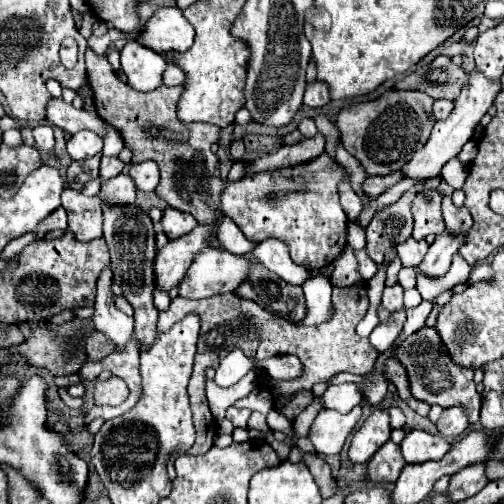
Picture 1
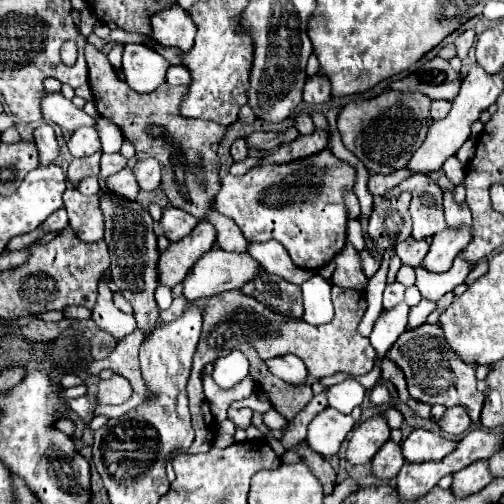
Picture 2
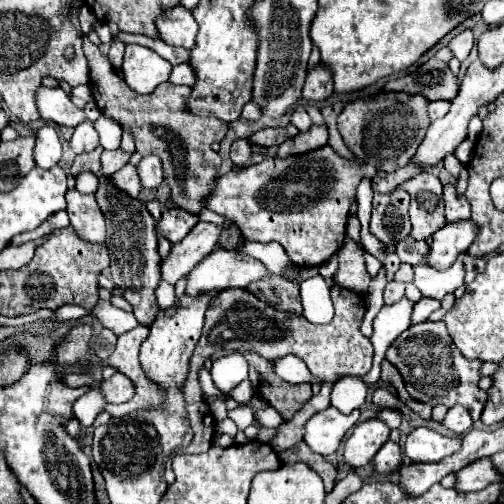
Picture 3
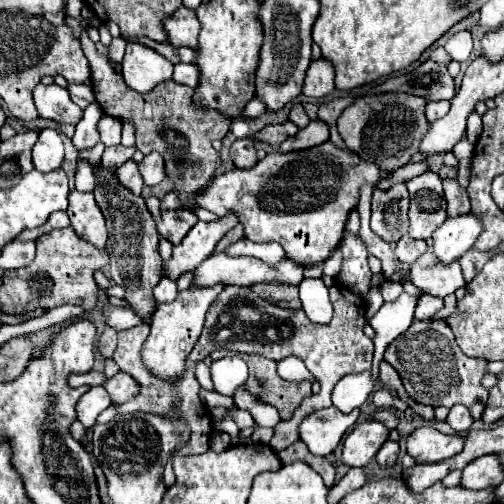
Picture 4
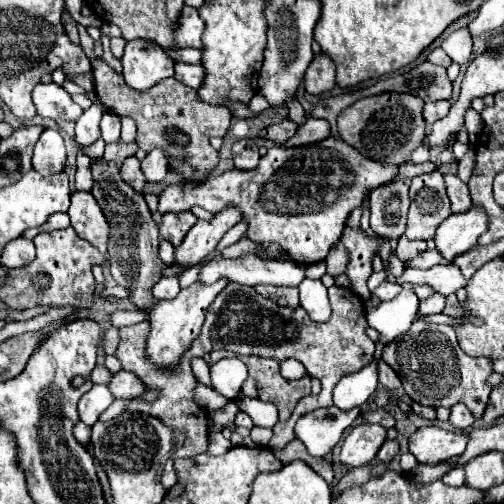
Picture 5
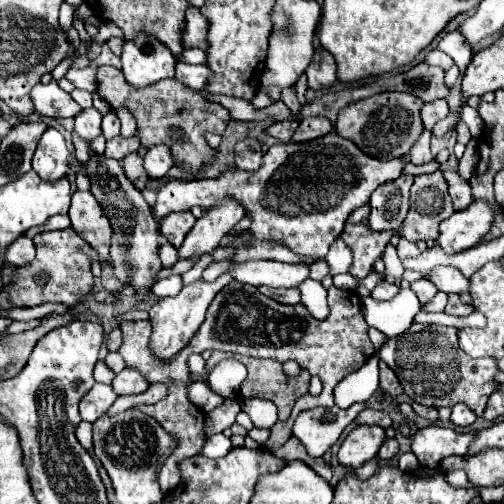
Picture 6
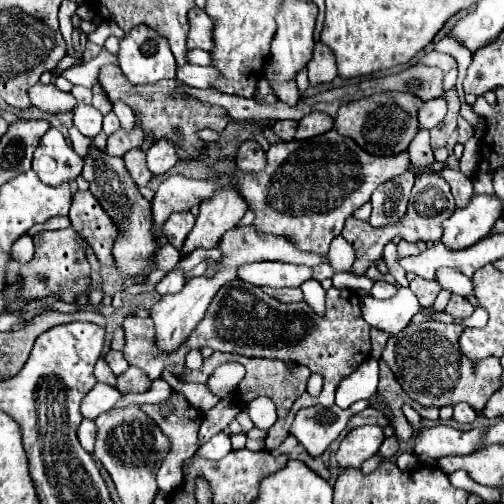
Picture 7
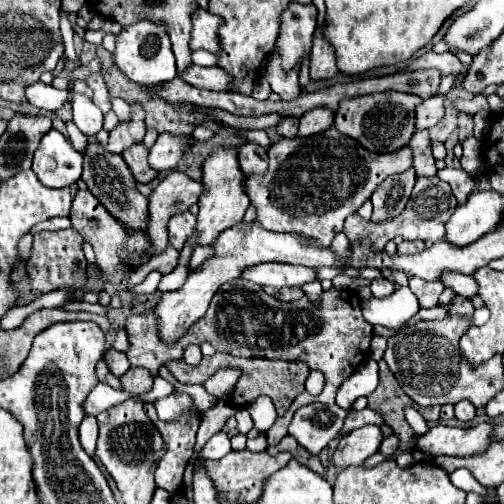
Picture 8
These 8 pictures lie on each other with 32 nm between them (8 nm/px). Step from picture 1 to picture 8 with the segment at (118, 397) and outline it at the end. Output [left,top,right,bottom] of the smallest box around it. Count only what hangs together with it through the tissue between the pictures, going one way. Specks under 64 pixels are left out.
[120,368,152,394]

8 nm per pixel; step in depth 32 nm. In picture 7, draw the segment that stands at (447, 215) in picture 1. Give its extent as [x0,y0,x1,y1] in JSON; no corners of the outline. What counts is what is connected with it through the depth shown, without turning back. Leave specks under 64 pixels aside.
[440,168,472,208]

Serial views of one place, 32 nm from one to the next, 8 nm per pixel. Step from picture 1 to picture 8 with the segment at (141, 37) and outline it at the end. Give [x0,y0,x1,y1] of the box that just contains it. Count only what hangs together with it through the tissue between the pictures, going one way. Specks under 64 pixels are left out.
[190,8,220,52]

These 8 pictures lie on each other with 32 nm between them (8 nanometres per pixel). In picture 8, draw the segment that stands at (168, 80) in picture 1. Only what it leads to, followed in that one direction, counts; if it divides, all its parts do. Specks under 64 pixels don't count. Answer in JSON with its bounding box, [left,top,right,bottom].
[180,66,232,92]

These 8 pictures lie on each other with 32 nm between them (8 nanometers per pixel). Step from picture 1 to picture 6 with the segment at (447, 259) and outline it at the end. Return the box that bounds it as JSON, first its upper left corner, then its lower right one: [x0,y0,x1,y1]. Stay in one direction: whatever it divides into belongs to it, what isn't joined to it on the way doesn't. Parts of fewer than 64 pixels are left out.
[436,200,494,254]

